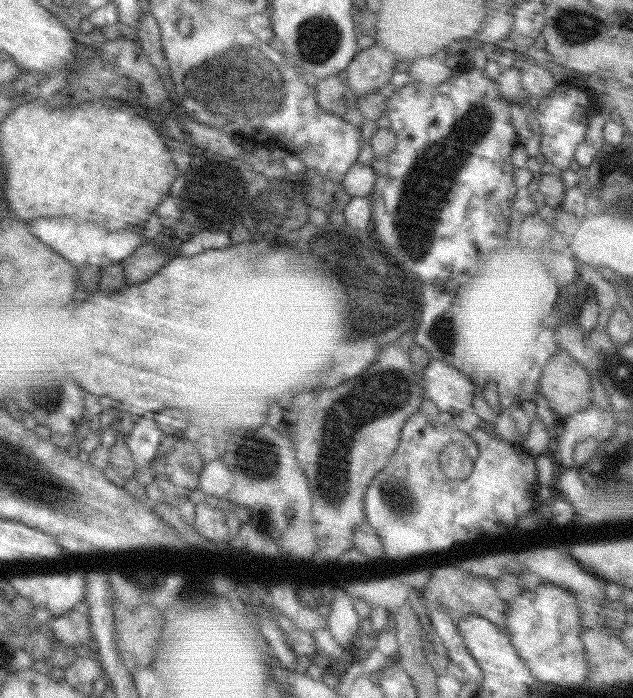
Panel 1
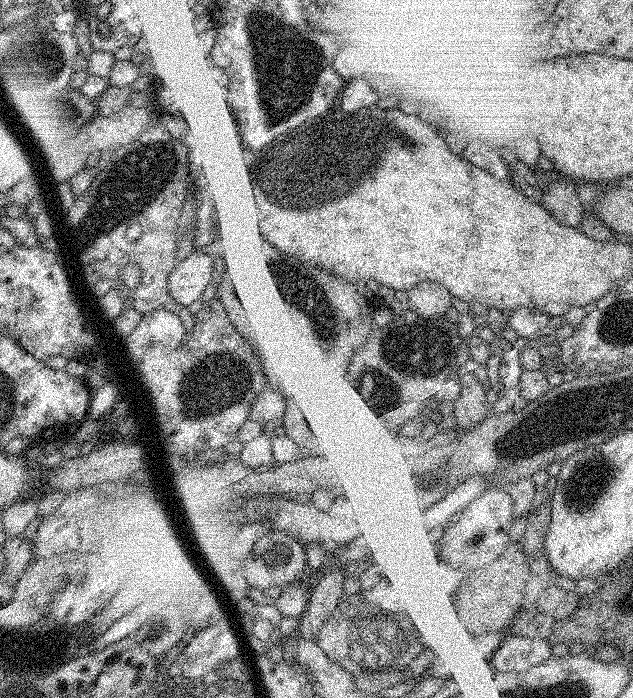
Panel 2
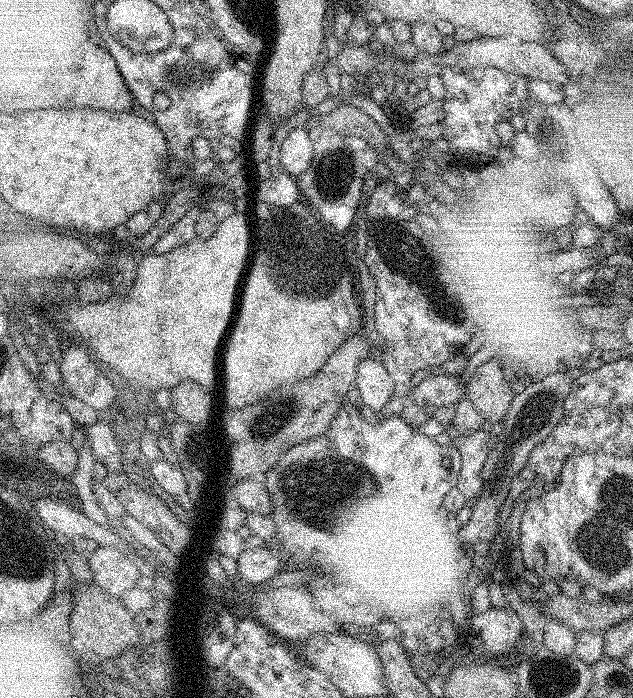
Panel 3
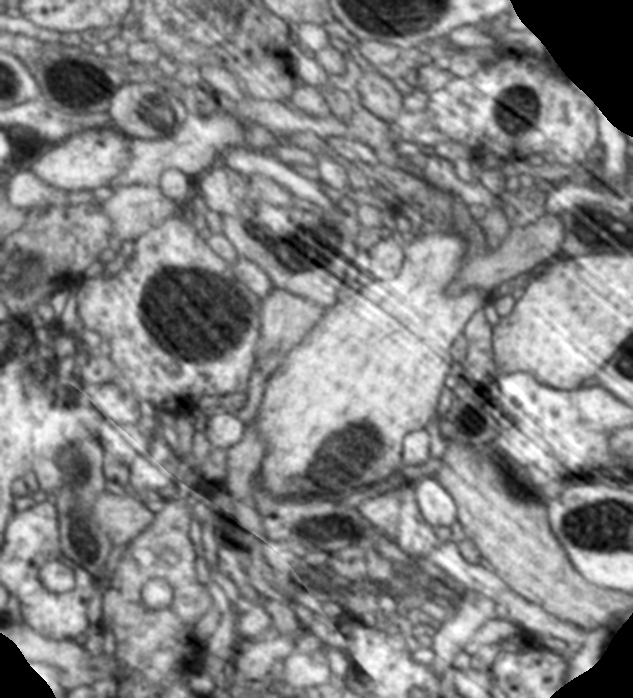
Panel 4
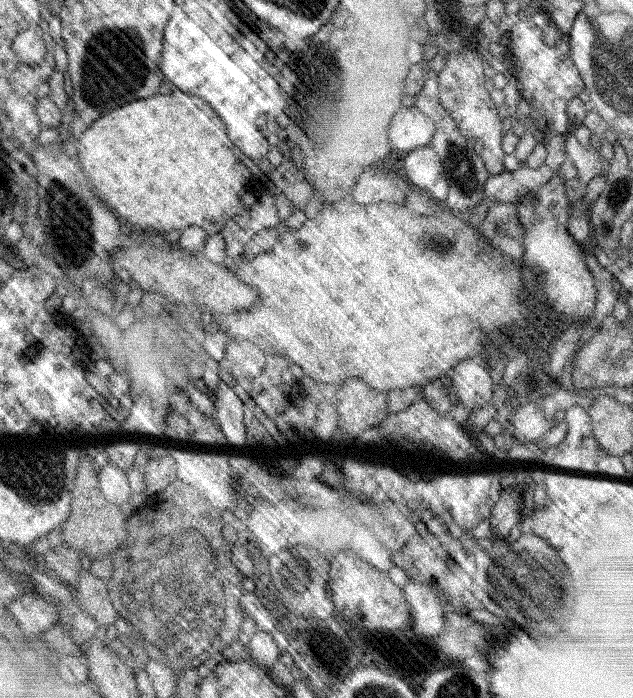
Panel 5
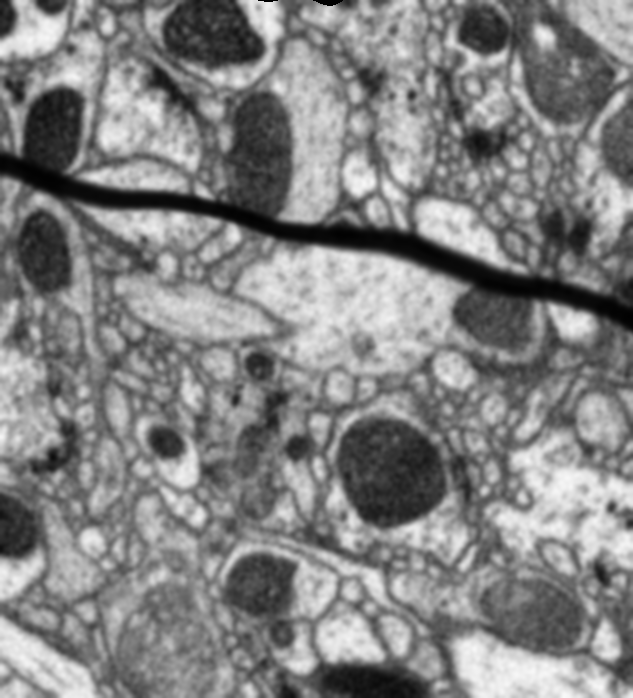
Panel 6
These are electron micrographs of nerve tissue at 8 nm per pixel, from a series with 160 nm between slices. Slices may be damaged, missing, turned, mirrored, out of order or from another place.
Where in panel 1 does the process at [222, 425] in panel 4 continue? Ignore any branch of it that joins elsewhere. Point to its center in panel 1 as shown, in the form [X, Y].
[449, 389]

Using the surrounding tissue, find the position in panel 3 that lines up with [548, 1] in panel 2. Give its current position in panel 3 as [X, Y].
[127, 61]

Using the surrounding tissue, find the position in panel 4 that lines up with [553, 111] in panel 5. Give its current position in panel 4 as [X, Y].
[365, 645]

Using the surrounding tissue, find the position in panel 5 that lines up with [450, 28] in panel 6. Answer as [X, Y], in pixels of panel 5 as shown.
[510, 1]

